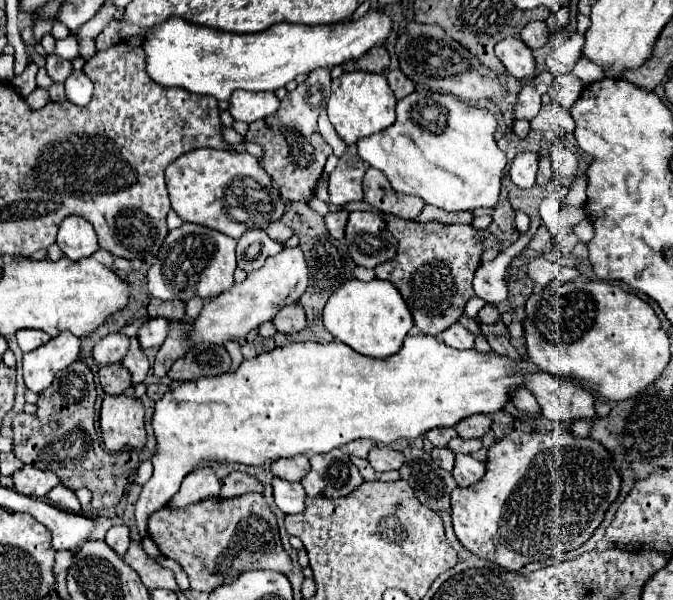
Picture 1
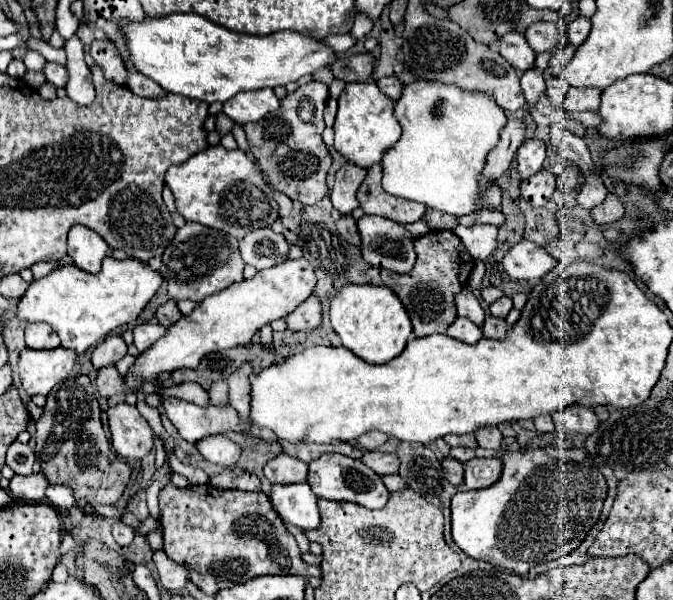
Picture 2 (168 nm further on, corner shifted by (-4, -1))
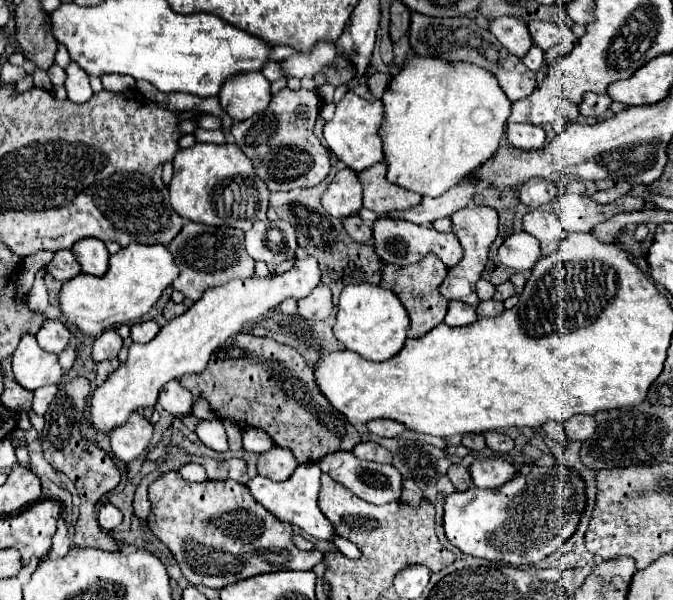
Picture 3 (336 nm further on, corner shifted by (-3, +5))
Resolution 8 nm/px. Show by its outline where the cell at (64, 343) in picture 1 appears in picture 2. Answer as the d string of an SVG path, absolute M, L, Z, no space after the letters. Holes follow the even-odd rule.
M57 347L51 351L23 349L19 355L19 379L29 397L47 395L55 385L63 383L75 363L75 351Z

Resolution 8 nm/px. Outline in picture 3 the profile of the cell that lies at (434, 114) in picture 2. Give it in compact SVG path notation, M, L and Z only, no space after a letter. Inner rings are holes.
M430 57L410 59L392 79L382 101L386 121L380 135L384 141L384 161L388 165L386 179L392 185L428 197L444 195L454 185L466 181L490 157L494 157L512 105L508 97L504 97L500 85L496 85L496 77L492 77L486 69L476 65L448 65Z

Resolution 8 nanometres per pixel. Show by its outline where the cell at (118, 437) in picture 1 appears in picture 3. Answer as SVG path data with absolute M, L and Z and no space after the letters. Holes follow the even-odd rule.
M138 411L132 413L124 425L110 431L112 451L124 463L130 463L138 455L142 455L150 445L150 439L152 439L152 425Z

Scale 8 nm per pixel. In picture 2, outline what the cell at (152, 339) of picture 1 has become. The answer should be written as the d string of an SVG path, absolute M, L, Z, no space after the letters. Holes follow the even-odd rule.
M143 323L133 327L133 337L135 337L135 347L139 351L149 349L157 339L161 339L165 335L165 327L159 323Z

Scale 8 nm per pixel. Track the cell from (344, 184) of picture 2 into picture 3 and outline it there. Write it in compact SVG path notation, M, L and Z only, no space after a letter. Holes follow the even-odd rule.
M348 167L340 169L322 195L322 205L332 217L338 219L358 213L358 209L362 207L362 185L356 171Z

